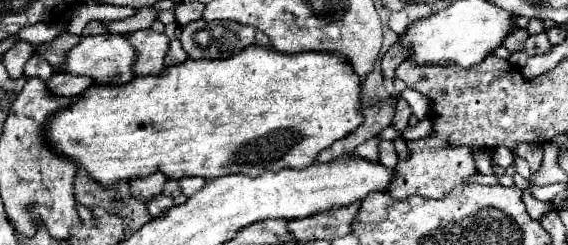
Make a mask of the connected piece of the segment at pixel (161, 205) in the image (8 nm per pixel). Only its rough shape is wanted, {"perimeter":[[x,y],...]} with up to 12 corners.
{"perimeter":[[157,195],[147,201],[151,217],[173,207],[173,199]]}

